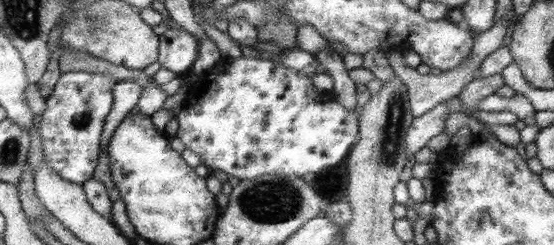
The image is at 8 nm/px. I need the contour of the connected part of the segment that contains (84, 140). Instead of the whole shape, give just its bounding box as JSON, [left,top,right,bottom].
[37,70,117,184]

